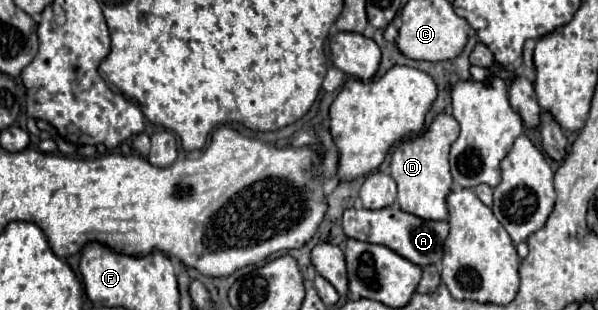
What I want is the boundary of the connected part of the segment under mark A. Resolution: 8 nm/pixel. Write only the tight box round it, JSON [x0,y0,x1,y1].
[342,207,448,267]

